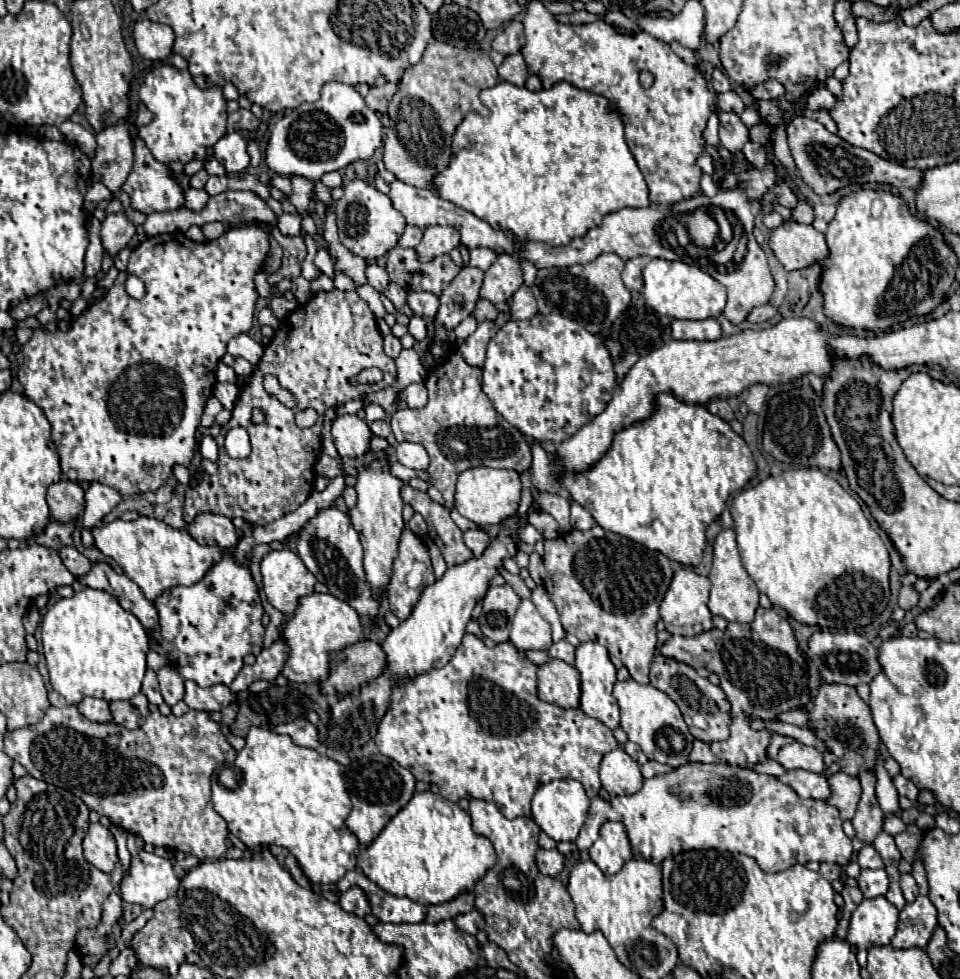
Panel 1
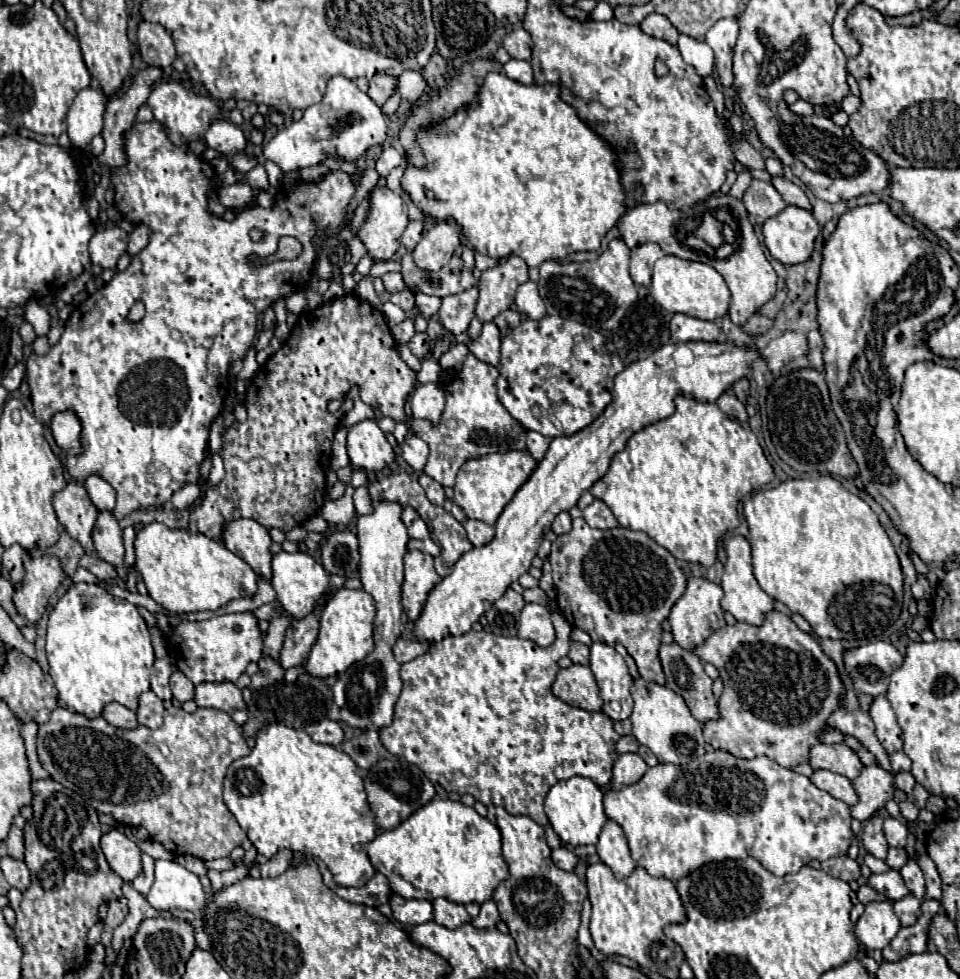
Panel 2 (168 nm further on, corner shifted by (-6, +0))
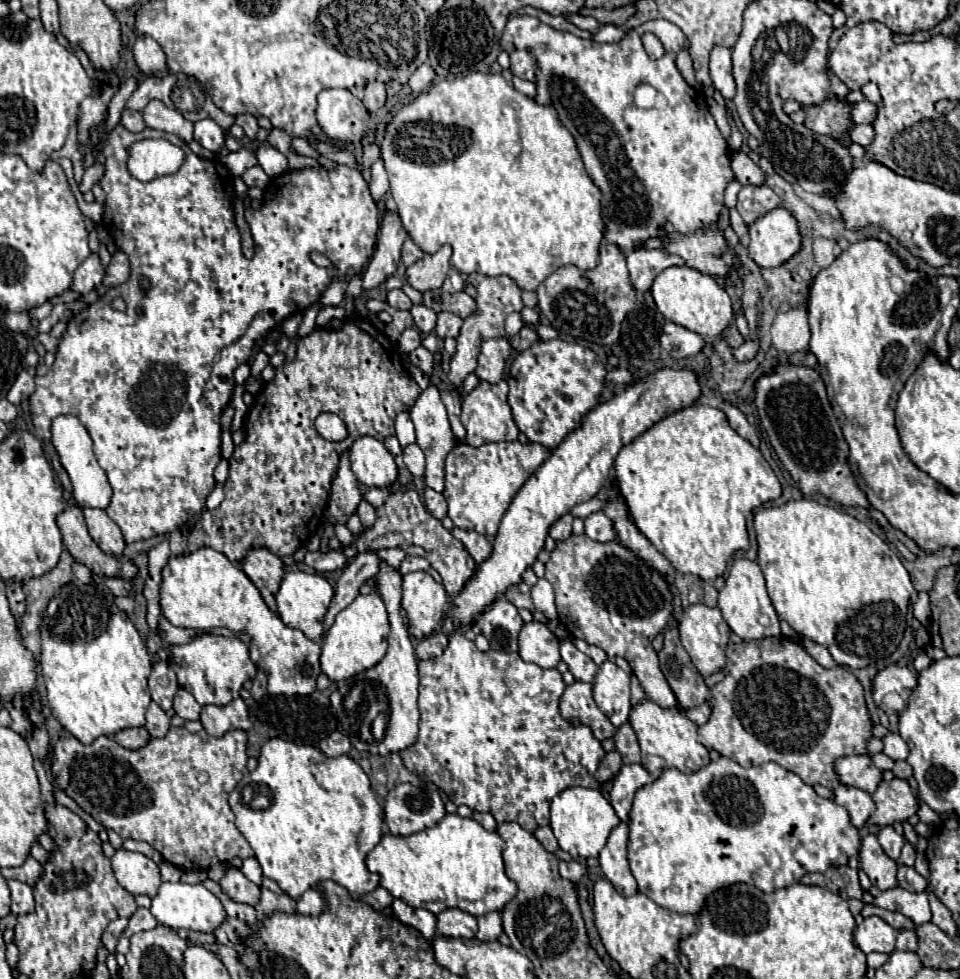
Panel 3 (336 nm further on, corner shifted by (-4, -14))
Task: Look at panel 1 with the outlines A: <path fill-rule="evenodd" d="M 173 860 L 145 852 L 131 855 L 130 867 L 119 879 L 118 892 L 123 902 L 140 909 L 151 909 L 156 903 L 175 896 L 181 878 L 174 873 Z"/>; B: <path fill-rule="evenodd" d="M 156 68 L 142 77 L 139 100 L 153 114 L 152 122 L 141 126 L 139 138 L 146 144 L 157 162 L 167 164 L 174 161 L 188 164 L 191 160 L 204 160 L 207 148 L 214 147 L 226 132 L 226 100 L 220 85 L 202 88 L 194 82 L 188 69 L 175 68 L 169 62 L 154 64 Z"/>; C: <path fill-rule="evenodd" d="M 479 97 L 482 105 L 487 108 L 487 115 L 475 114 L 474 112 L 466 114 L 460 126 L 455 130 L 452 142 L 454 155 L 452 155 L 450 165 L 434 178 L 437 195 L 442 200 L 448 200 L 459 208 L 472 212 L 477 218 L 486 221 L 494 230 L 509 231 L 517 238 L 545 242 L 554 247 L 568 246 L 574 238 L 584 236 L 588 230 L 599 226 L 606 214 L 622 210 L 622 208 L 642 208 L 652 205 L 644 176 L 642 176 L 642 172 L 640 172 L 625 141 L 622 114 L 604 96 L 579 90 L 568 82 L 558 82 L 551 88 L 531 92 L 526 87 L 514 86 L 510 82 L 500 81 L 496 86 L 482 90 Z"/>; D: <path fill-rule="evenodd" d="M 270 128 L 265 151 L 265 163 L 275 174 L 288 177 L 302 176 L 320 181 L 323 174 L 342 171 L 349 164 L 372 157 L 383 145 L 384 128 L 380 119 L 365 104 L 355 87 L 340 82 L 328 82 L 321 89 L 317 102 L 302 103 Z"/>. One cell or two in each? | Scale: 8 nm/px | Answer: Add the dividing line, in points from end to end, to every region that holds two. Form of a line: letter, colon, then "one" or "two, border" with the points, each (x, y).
A: one
B: one
C: one
D: one

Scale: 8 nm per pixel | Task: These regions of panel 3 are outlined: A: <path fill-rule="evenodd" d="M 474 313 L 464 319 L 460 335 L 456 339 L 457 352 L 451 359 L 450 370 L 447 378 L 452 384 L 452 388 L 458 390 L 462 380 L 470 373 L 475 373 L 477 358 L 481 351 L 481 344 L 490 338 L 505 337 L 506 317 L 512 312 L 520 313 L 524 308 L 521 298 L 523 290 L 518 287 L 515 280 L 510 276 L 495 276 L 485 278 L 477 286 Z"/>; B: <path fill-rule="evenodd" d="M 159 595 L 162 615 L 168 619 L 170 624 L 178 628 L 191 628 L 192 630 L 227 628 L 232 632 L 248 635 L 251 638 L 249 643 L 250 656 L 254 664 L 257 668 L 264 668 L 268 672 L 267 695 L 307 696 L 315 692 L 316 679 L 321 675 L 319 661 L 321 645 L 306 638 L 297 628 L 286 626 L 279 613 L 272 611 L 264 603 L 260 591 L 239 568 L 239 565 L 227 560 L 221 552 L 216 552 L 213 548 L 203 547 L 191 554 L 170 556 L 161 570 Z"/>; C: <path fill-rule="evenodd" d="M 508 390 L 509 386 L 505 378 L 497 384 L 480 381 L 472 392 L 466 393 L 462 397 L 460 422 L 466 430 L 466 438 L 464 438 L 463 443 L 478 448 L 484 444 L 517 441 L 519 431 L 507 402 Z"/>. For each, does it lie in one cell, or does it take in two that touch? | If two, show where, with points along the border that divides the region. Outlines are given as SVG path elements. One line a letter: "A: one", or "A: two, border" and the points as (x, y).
A: one
B: one
C: one

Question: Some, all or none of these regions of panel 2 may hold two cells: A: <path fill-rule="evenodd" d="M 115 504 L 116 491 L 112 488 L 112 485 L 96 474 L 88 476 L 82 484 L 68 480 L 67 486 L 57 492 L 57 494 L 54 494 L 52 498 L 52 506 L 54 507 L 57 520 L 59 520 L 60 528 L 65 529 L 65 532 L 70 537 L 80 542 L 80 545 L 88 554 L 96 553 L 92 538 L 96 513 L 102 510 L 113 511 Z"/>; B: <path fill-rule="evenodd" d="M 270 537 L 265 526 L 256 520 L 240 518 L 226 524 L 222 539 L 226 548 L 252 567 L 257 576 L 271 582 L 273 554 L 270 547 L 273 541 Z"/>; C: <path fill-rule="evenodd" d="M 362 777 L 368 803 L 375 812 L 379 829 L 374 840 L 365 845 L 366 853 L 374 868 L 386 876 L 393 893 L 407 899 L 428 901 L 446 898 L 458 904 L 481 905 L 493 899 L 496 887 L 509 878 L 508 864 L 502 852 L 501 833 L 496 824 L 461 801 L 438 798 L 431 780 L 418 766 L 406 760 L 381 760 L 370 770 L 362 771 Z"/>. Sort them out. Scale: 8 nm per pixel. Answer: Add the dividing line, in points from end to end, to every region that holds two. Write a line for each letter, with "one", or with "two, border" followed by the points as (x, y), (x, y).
A: two, border (82, 484), (89, 499), (98, 511)
B: one
C: two, border (436, 797), (434, 796), (394, 827), (379, 831)

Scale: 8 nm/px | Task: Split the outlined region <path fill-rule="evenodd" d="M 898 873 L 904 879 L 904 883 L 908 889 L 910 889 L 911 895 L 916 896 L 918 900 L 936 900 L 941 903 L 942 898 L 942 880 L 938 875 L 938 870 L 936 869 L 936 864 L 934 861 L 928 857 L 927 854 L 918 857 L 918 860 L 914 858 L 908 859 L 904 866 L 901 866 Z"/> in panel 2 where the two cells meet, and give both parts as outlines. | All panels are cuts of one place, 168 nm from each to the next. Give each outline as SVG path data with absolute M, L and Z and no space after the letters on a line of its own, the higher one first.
M927 854L918 857L918 866L920 866L925 878L925 898L923 900L936 900L941 903L942 898L942 880L938 875L936 864Z
M914 858L908 859L904 866L901 866L898 873L904 879L904 883L910 889L911 895L916 896L918 900L925 898L925 878L923 872Z

